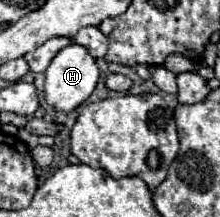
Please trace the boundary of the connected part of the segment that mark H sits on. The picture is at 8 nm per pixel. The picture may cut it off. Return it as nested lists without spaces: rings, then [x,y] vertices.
[[[71,43],[55,55],[55,59],[51,61],[51,65],[45,71],[45,101],[51,107],[55,107],[57,111],[69,113],[89,99],[97,81],[99,81],[99,67],[95,59],[89,55],[85,47]]]

